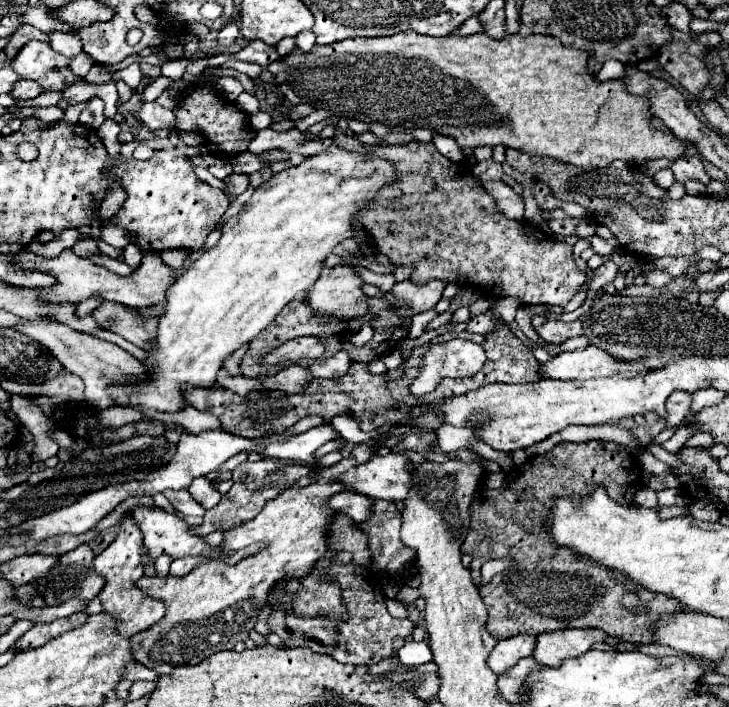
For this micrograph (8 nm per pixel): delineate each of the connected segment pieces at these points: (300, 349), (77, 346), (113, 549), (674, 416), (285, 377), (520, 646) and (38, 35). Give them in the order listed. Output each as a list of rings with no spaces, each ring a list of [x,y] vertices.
[[[304,336],[304,338],[294,338],[284,342],[280,348],[272,350],[262,364],[272,370],[274,366],[282,362],[298,362],[298,360],[318,360],[324,354],[324,344],[316,336]]]
[[[26,320],[24,324],[18,324],[16,330],[30,336],[30,338],[34,338],[34,340],[38,340],[40,344],[44,344],[62,362],[62,366],[66,366],[66,370],[80,376],[84,380],[84,384],[86,384],[84,400],[90,402],[96,408],[118,406],[112,400],[112,396],[108,396],[108,392],[106,392],[106,388],[108,388],[108,384],[112,380],[136,380],[136,376],[144,376],[144,364],[140,364],[126,350],[122,350],[116,344],[104,342],[104,340],[100,340],[96,336],[76,332],[66,324],[44,322],[44,320]]]
[[[124,514],[122,524],[120,524],[120,534],[116,536],[116,540],[94,558],[96,572],[100,576],[104,576],[104,580],[106,580],[106,586],[98,594],[98,598],[102,600],[102,608],[104,608],[102,612],[116,618],[118,632],[124,634],[124,638],[130,638],[130,636],[150,628],[166,612],[164,604],[160,604],[160,600],[152,600],[152,598],[144,596],[140,588],[136,588],[136,580],[142,578],[142,574],[144,574],[144,564],[140,564],[142,550],[144,550],[144,546],[142,546],[140,528],[136,528],[134,520],[128,514]]]
[[[672,392],[672,396],[668,398],[668,404],[666,404],[668,428],[676,428],[686,420],[686,416],[690,414],[690,404],[692,404],[692,394]]]
[[[292,364],[286,370],[280,370],[276,376],[264,378],[262,384],[270,390],[282,390],[286,394],[296,394],[296,392],[302,392],[312,380],[314,376],[310,374],[308,368]]]
[[[518,634],[512,638],[500,640],[488,656],[488,666],[492,668],[492,672],[504,674],[512,666],[516,666],[520,658],[532,656],[534,646],[536,646],[536,636],[530,636],[530,634]]]
[[[20,26],[12,36],[8,46],[4,48],[4,52],[8,54],[8,58],[12,60],[12,56],[16,56],[16,52],[20,52],[20,48],[24,44],[28,44],[28,40],[42,40],[42,42],[50,42],[50,38],[46,34],[42,34],[40,30],[32,28],[32,26]]]

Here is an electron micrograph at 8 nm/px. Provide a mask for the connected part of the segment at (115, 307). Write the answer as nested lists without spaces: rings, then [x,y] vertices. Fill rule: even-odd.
[[[104,302],[92,312],[92,318],[108,330],[120,334],[138,348],[146,348],[156,340],[156,318],[142,320],[136,308],[126,308],[116,302]]]

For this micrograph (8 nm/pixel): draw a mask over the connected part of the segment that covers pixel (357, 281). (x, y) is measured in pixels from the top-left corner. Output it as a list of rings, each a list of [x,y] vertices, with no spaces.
[[[348,264],[324,268],[318,282],[310,288],[308,304],[312,310],[338,318],[356,318],[368,312],[368,296],[362,290],[364,280]]]

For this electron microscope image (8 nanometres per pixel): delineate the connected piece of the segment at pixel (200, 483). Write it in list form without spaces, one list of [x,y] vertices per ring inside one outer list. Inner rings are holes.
[[[196,478],[196,480],[190,484],[188,492],[190,492],[206,510],[208,510],[208,508],[214,508],[214,506],[220,502],[220,498],[222,498],[220,492],[214,490],[206,478]]]

